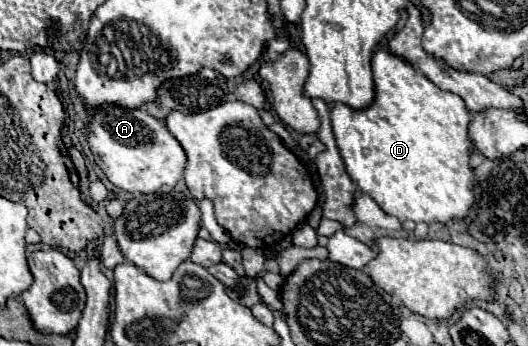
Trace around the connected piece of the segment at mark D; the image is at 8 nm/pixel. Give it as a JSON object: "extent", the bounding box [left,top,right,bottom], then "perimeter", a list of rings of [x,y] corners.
{"extent":[329,50,473,222],"perimeter":[[[375,50],[371,66],[375,98],[367,108],[353,110],[341,102],[329,108],[335,142],[349,178],[387,214],[397,216],[401,222],[447,222],[467,216],[473,204],[473,170],[469,168],[471,140],[467,136],[471,116],[467,114],[465,102],[457,94],[437,88],[425,74],[419,76],[407,60],[393,52]]]}

